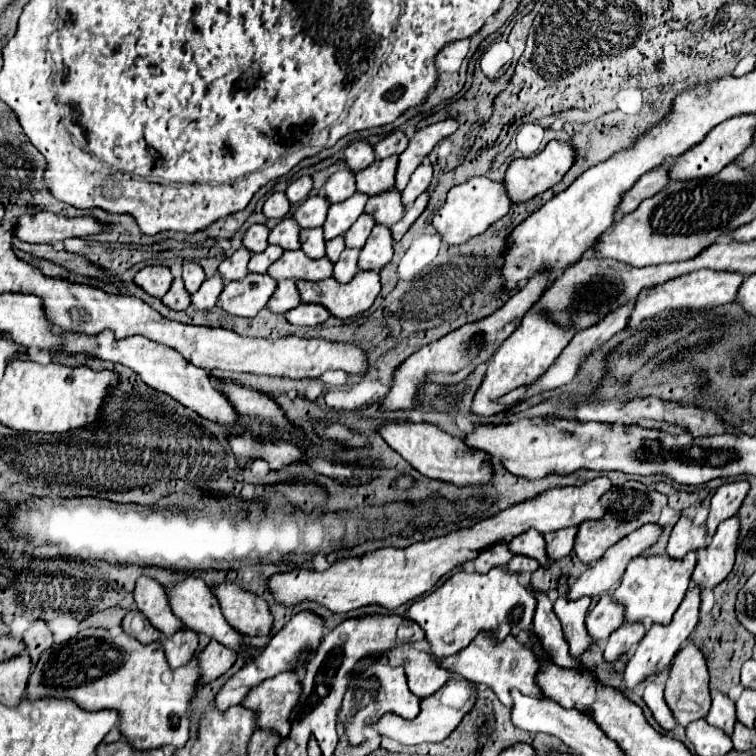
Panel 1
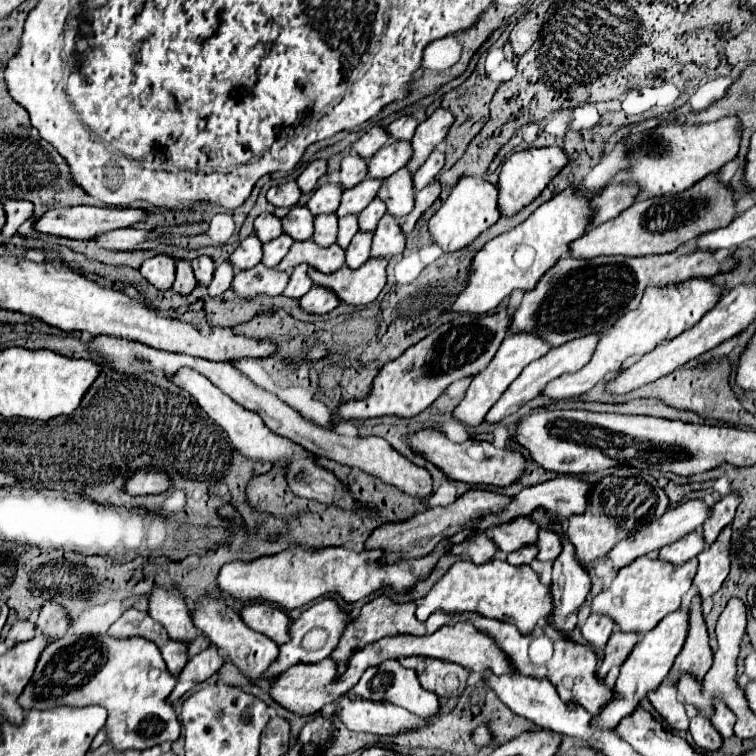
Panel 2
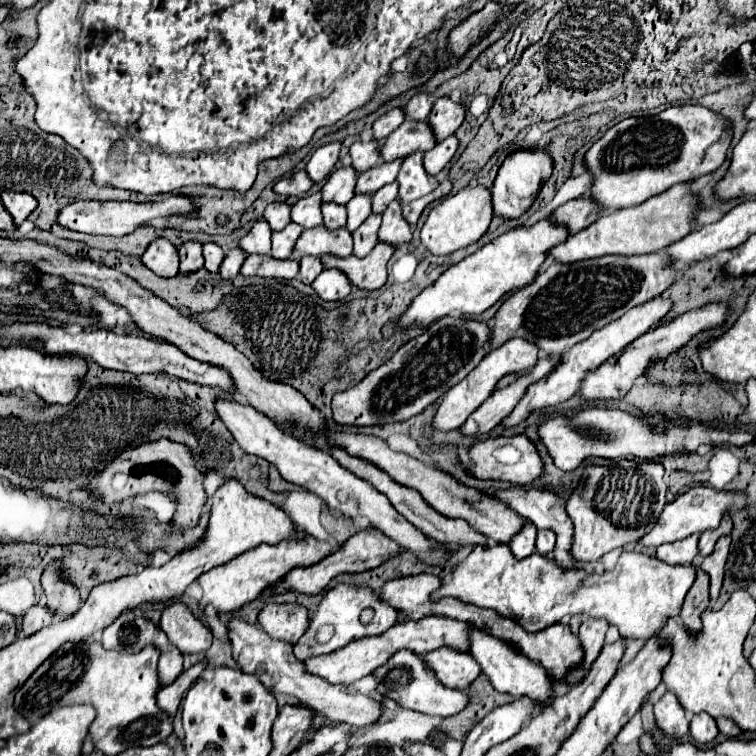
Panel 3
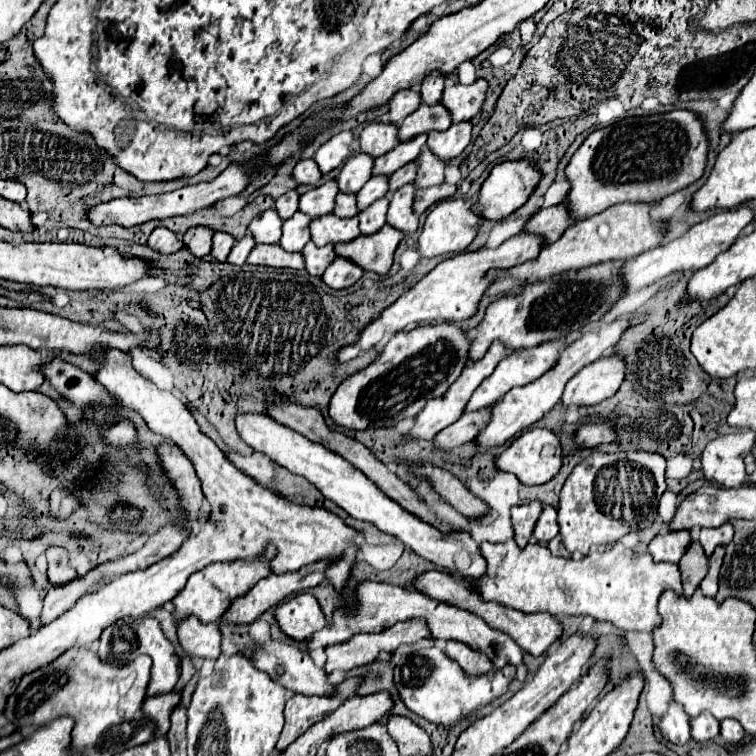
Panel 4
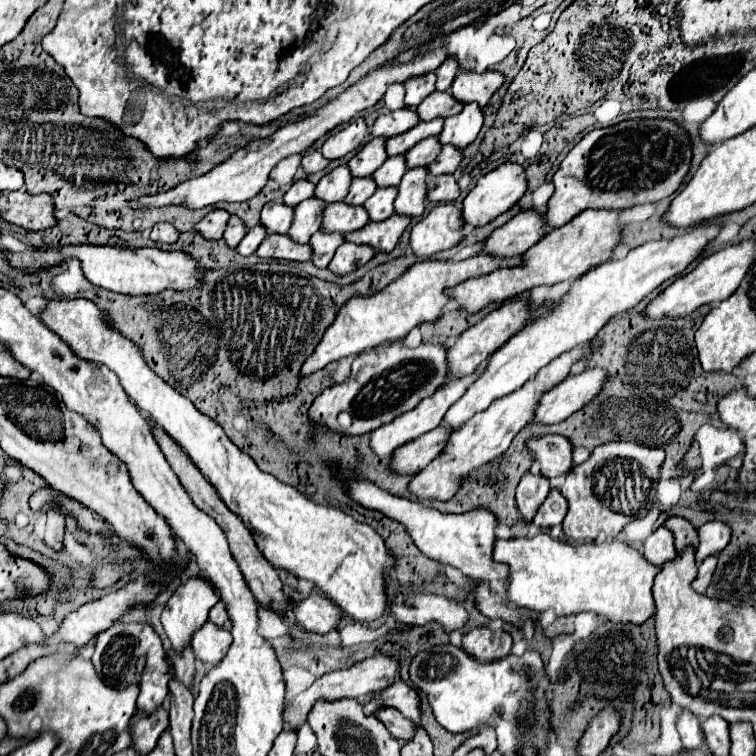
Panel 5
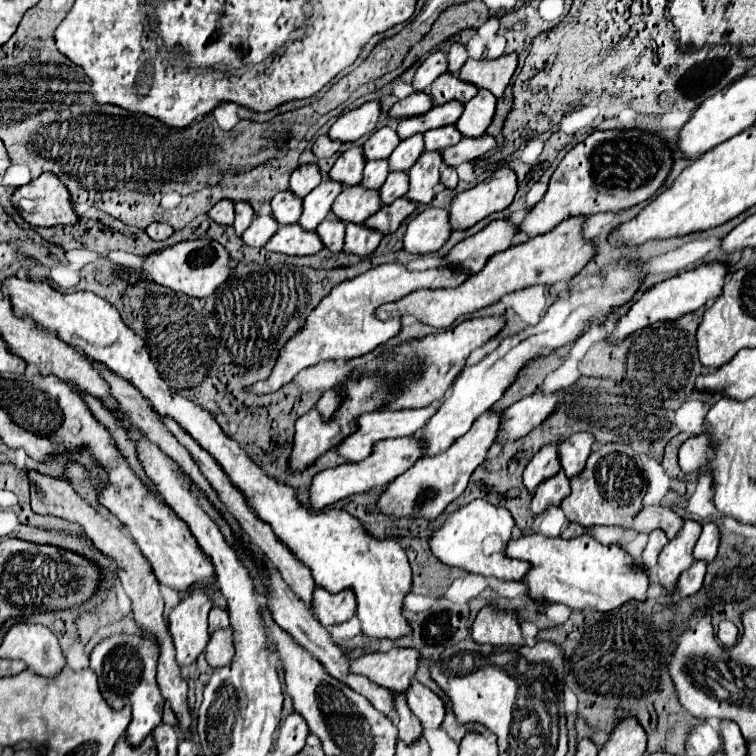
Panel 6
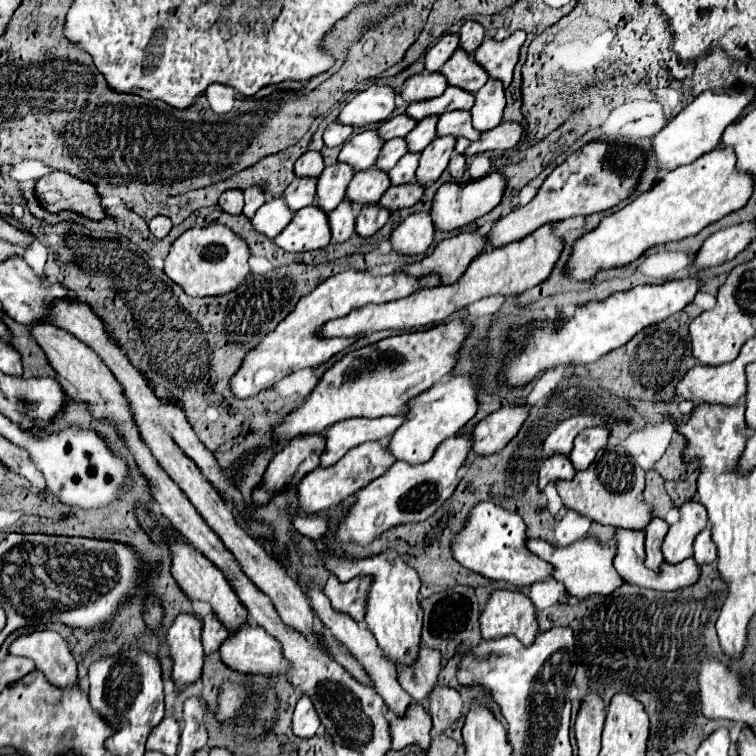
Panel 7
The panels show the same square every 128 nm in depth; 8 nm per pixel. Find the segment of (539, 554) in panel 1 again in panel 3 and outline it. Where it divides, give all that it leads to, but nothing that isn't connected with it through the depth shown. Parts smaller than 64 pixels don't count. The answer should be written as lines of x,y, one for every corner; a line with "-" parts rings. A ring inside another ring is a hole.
330,432
330,442
336,446
346,448
352,456
360,456
372,464
376,464
378,468
382,468
384,472
388,472
398,484
408,486
418,490
424,500
438,510
440,514
448,516
448,518
462,518
466,520
474,530
482,532
484,536
494,538
496,542
504,542
508,544
510,538
516,534
516,530
522,528
524,520
518,518
516,512
504,508
504,504
500,504
498,500
494,500
492,496
486,496
484,492
476,490
476,488
468,488
464,484
460,484
456,478
452,478
450,474
432,468
420,460
416,460
414,456
408,456
404,452
394,452
390,450
388,442
378,438
378,436
364,436
364,434
346,434
346,432

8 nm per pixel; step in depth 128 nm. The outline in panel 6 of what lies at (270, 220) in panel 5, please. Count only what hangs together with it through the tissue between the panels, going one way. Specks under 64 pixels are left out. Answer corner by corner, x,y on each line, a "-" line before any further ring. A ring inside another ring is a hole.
284,190
284,192
278,192
274,198
272,198
272,214
276,216
276,220
280,224
294,224
300,220
302,216
302,198
294,196
292,190

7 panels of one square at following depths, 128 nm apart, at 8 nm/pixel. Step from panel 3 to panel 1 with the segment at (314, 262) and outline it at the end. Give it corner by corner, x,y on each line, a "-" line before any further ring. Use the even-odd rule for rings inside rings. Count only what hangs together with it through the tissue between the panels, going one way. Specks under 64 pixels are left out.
280,280
278,282
278,288
272,296
272,300
268,302
268,308
272,312
288,312
290,308
296,308
300,304
300,292
296,288
296,282
294,280

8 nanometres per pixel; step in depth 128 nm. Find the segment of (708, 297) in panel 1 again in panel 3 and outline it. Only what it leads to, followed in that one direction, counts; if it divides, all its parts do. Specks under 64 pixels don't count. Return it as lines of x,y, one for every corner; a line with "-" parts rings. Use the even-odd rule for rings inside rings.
656,296
652,300
648,300
646,304
642,306
636,306
636,308
630,308
624,316
620,316
618,320
614,320
612,324
596,330
590,334
590,338
586,338
584,342
572,346
570,350
566,350
558,362
558,366
542,380
534,382
528,386
528,392
524,392
524,396
520,398
520,402
514,406
514,410
502,420
502,426
504,428
514,428
518,426
520,422
524,422
534,410
542,410
542,408
548,408
548,406
556,406
560,402
566,402
568,398
572,398
576,392
578,392
578,386
580,386
580,380
584,378
584,374
592,368
598,368
604,360
608,360
612,354
620,352
626,344
630,344
632,340
636,340
638,336
642,336
644,332
648,332
650,328
654,328
662,316
666,316
670,308
670,300
662,298
662,296

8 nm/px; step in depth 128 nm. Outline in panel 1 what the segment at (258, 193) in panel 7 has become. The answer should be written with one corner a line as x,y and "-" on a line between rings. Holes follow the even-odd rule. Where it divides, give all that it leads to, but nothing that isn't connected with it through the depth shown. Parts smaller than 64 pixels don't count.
188,262
184,264
184,272
182,272
182,278
186,282
186,288
190,294
194,294
202,282
206,280
206,274
204,274
204,268
198,264
198,262

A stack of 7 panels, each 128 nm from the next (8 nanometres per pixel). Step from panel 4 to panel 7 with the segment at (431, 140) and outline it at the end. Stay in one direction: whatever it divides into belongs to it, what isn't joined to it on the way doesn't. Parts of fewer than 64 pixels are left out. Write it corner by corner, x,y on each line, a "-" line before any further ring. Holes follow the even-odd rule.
488,80
480,92
476,92
476,104
472,108
472,124
476,130
486,132
502,122
506,108
506,94
500,80

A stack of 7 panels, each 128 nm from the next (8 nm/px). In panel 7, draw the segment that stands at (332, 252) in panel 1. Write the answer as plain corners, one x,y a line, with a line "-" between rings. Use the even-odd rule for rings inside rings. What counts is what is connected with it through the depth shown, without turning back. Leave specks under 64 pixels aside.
426,116
424,120
420,120
420,124
416,124
416,128
406,136
408,140
408,150
410,152
418,152
422,148
426,148
434,138
436,138
436,124
438,124
438,116

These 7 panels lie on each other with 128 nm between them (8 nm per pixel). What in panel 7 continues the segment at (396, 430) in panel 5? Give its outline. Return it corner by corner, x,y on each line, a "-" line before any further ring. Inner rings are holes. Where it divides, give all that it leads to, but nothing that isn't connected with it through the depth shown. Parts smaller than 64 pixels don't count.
402,416
382,418
346,418
326,428
326,448
320,454
320,466
326,468
338,462
350,448
390,436
402,424

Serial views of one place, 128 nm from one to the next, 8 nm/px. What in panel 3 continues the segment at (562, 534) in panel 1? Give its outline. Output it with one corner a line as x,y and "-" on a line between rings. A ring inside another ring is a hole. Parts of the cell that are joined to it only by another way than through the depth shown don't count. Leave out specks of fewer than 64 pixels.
538,530
536,538
536,552
548,554
556,546
556,534
552,530

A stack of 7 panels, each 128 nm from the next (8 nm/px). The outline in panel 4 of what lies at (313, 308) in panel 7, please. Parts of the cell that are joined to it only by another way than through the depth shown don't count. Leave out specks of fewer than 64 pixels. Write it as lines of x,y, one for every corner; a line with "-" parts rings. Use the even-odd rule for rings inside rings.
516,234
498,248
484,248
476,252
460,252
454,258
442,260
436,268
432,268
420,282
416,282
410,290
406,290
394,304
384,308
370,324
364,326
364,330
358,334
358,340
352,344
346,344
336,352
338,362
348,362
360,354
364,348
376,346
386,334
396,334
404,330
408,324
434,324
434,320
442,322
460,322
470,318
476,312
476,306
488,288
490,280
486,278
486,272
490,268
512,268
520,266
528,260
534,260
542,248
540,236
534,234

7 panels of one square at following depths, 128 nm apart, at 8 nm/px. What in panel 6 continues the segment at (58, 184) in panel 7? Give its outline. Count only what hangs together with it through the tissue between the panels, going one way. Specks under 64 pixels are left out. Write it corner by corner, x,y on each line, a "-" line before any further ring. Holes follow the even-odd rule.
44,172
30,184
20,186
14,192
12,202
32,226
76,224
80,220
68,188
56,180
52,172

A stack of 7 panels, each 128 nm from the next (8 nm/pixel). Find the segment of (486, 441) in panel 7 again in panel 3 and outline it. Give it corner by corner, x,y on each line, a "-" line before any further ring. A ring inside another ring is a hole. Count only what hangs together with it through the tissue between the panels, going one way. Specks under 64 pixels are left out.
706,304
704,308
698,308
694,312
686,312
686,314
678,316
678,318
674,318
668,324
662,324
658,328
648,330
638,340
628,344
628,348
620,350
610,360
606,360
604,364
600,364
592,372
588,372
588,376
584,376
582,382
580,382
578,394
584,400
618,400
618,398
622,398
632,388
634,380
644,372
644,368
652,360
666,358
668,354
672,354
672,350
682,348
694,334
698,334
702,330
708,330
708,328
714,328
714,326
720,326
724,320
726,320
726,306
722,306
722,304

